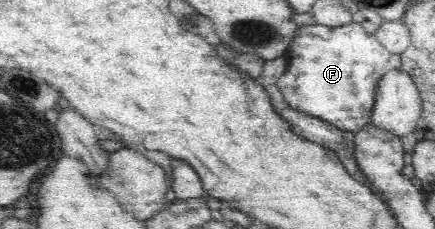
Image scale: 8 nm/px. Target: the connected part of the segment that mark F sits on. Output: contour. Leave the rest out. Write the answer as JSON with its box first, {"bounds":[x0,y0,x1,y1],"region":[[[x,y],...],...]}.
{"bounds":[276,21,393,133],"region":[[[352,21],[340,27],[320,24],[298,26],[284,56],[288,63],[286,72],[276,84],[284,102],[295,111],[322,119],[338,129],[352,133],[369,125],[378,83],[382,76],[393,70],[388,49],[378,41],[374,33],[369,33],[361,24]]]}

